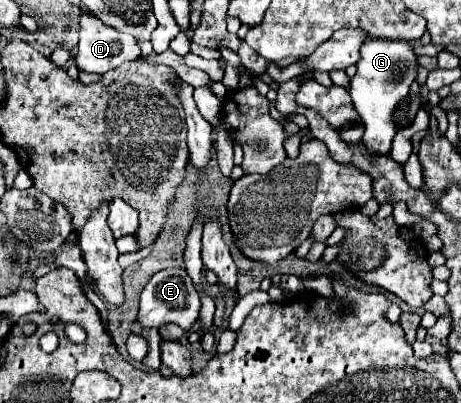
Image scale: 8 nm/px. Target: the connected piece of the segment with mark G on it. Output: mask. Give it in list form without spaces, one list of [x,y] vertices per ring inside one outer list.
[[[366,40],[360,50],[358,72],[350,80],[350,96],[356,112],[364,122],[364,146],[372,156],[386,156],[390,152],[396,126],[392,122],[392,112],[404,96],[408,96],[410,84],[416,80],[416,56],[412,46],[406,42],[384,42],[384,40]]]

